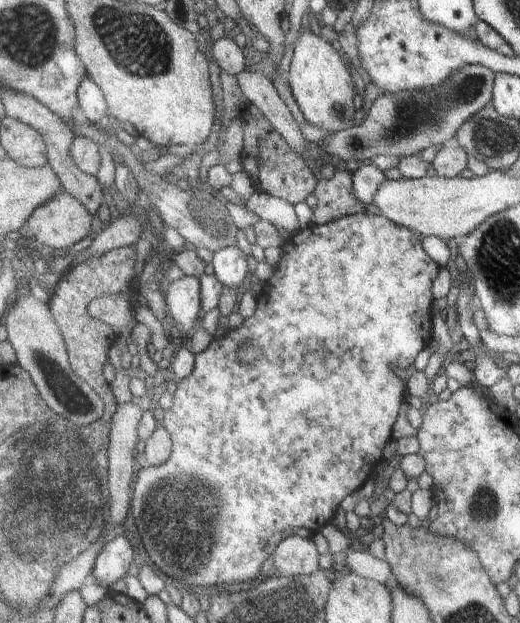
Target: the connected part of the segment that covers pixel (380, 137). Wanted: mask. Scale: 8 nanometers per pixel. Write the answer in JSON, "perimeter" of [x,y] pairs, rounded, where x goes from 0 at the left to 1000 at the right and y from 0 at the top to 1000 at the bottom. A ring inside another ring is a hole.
{"perimeter":[[[898,104],[860,130],[817,140],[806,149],[767,146],[763,152],[731,152],[713,167],[696,199],[635,217],[604,233],[608,242],[656,252],[673,266],[688,266],[725,249],[779,254],[837,233],[871,231],[883,207],[913,188],[913,181],[946,167],[954,120],[929,104]]]}

